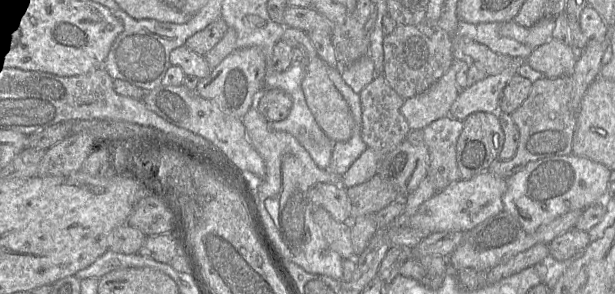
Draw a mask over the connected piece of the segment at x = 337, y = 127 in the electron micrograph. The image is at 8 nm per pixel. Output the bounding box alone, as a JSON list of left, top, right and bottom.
[302,56,352,142]

